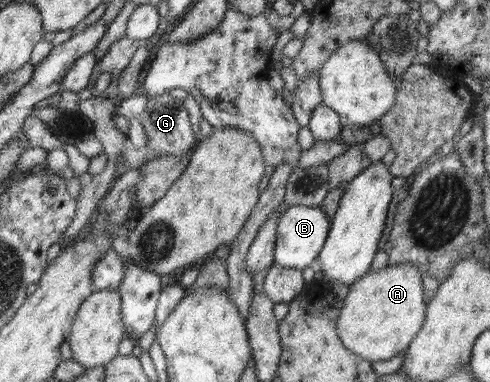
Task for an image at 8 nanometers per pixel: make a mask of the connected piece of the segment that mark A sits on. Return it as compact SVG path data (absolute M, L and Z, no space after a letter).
M405 262L397 265L386 265L377 271L371 270L349 286L347 297L342 300L337 333L342 344L355 355L361 356L370 363L388 360L405 351L425 321L427 302L425 301L421 272L416 265Z

